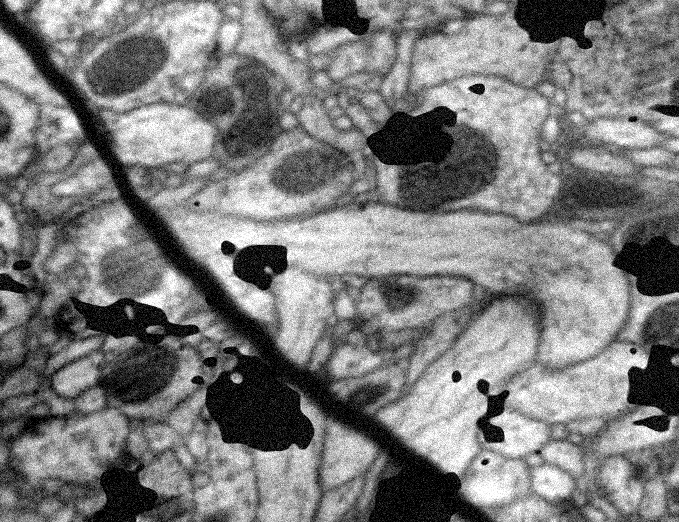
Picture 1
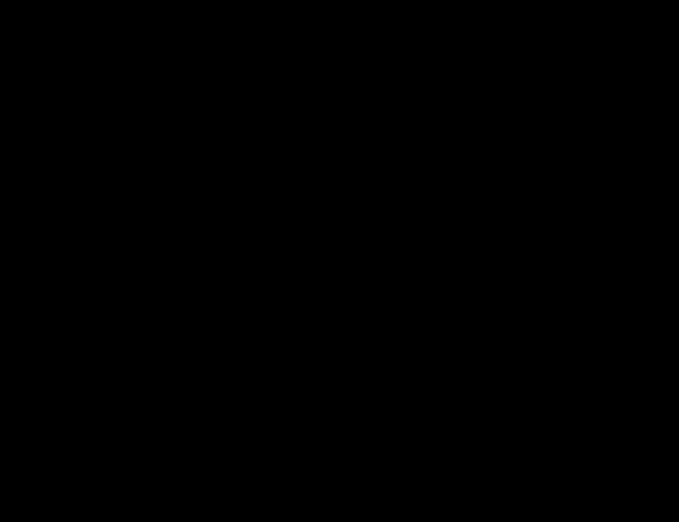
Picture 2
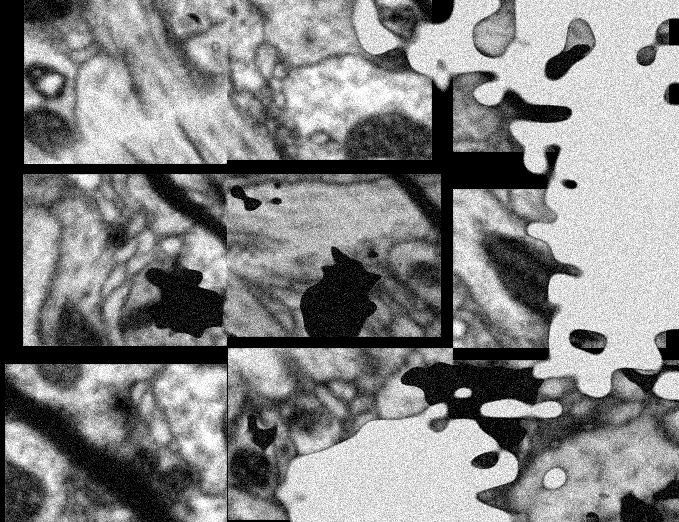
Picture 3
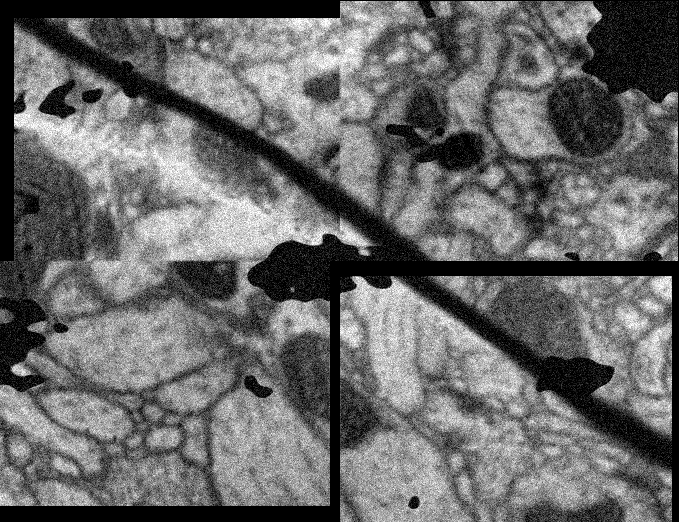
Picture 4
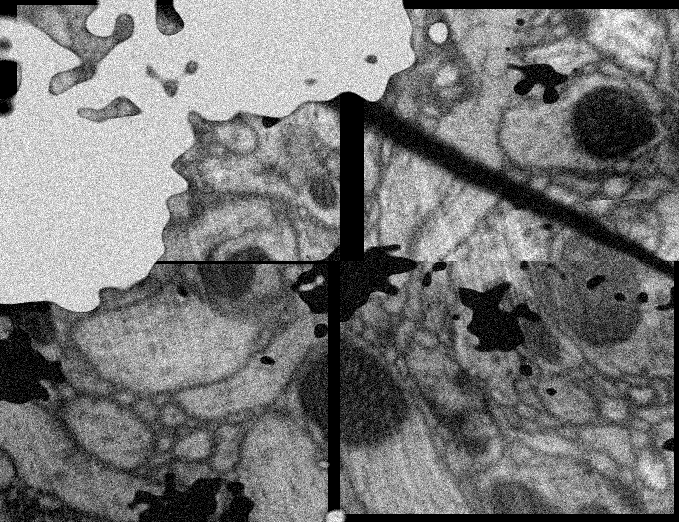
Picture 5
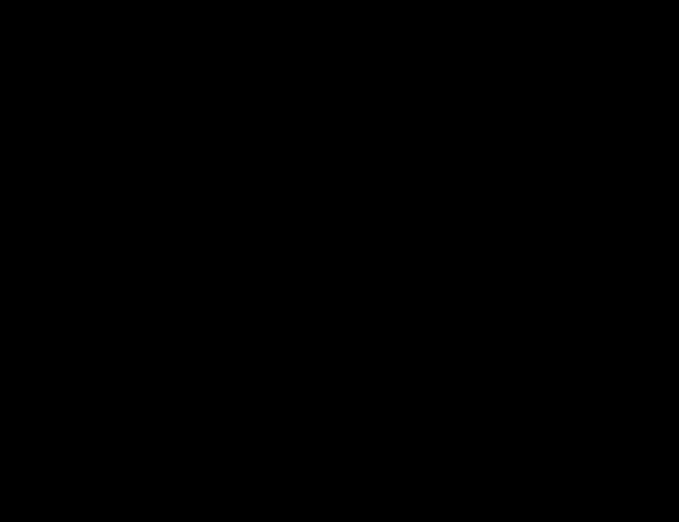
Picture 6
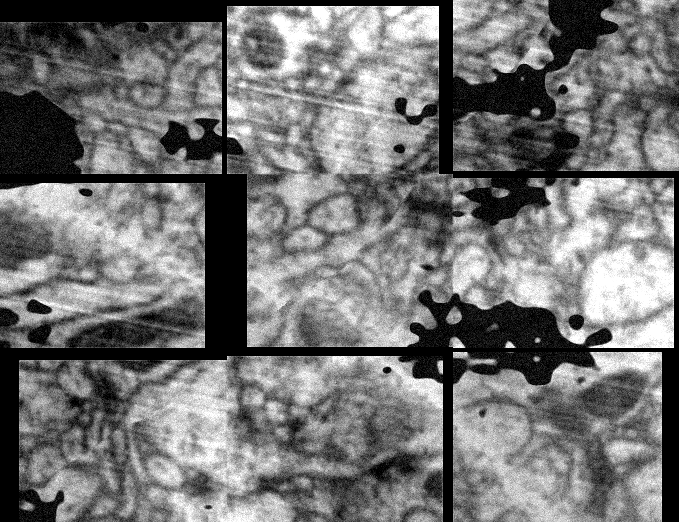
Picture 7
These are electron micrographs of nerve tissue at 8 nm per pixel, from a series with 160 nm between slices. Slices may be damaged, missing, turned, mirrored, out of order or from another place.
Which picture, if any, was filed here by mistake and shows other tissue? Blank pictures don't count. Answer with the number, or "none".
7

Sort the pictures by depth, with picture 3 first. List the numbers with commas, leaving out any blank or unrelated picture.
3, 1, 4, 5

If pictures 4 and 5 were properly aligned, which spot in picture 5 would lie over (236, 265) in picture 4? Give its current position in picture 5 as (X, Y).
(256, 278)

